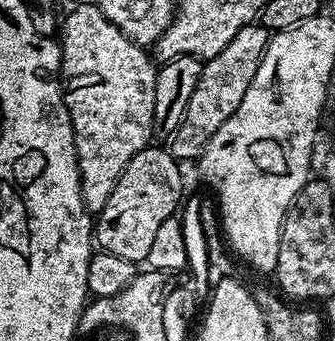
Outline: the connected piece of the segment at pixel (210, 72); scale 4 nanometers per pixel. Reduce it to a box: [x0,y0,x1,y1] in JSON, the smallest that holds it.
[168,24,271,158]

